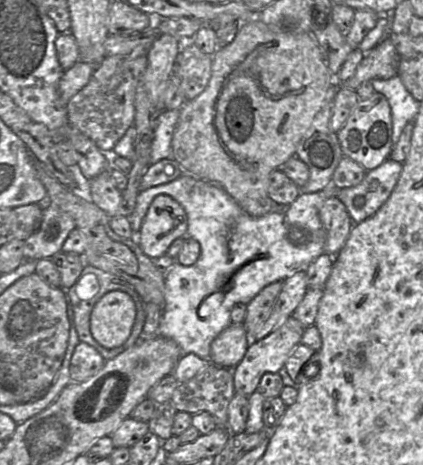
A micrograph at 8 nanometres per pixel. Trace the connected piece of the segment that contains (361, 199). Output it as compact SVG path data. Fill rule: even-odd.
M388 158L377 168L367 171L358 185L337 190L336 197L346 206L354 224L374 215L388 200L400 177L402 165Z

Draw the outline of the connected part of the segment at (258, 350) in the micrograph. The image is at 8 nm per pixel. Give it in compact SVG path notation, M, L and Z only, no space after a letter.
M290 316L265 338L251 341L243 359L232 370L235 393L250 396L256 391L264 374L278 373L295 347L301 343L304 329L297 319Z

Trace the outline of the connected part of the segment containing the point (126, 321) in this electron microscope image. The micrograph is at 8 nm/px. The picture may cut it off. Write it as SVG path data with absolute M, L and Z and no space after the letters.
M113 290L103 295L90 315L92 337L104 348L113 349L128 339L136 318L136 306L130 295Z

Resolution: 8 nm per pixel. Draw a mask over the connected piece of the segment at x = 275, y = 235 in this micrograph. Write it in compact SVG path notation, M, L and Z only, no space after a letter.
M183 173L181 176L171 182L158 186L153 186L138 193L135 208L128 217L129 222L131 224L131 228L135 234L139 232L141 223L148 211L151 202L156 196L161 194L172 197L183 207L187 215L187 236L195 239L200 244L200 256L193 265L184 266L175 260L170 269L164 275L165 302L163 306L163 314L159 324L159 335L175 341L182 349L184 354L193 353L202 358L203 360L210 360L210 345L212 341L232 323L230 313L233 305L240 302L248 304L267 285L275 281L284 281L288 277L292 276L294 273L300 270L305 270L305 268L309 264L311 264L318 256L325 253L325 231L319 217L319 208L327 198L334 196L334 192L332 192L332 187L314 193L301 192L297 199L289 205L286 211L271 211L261 217L253 217L247 212L245 212L221 187L201 180L196 176L190 175L188 173Z

